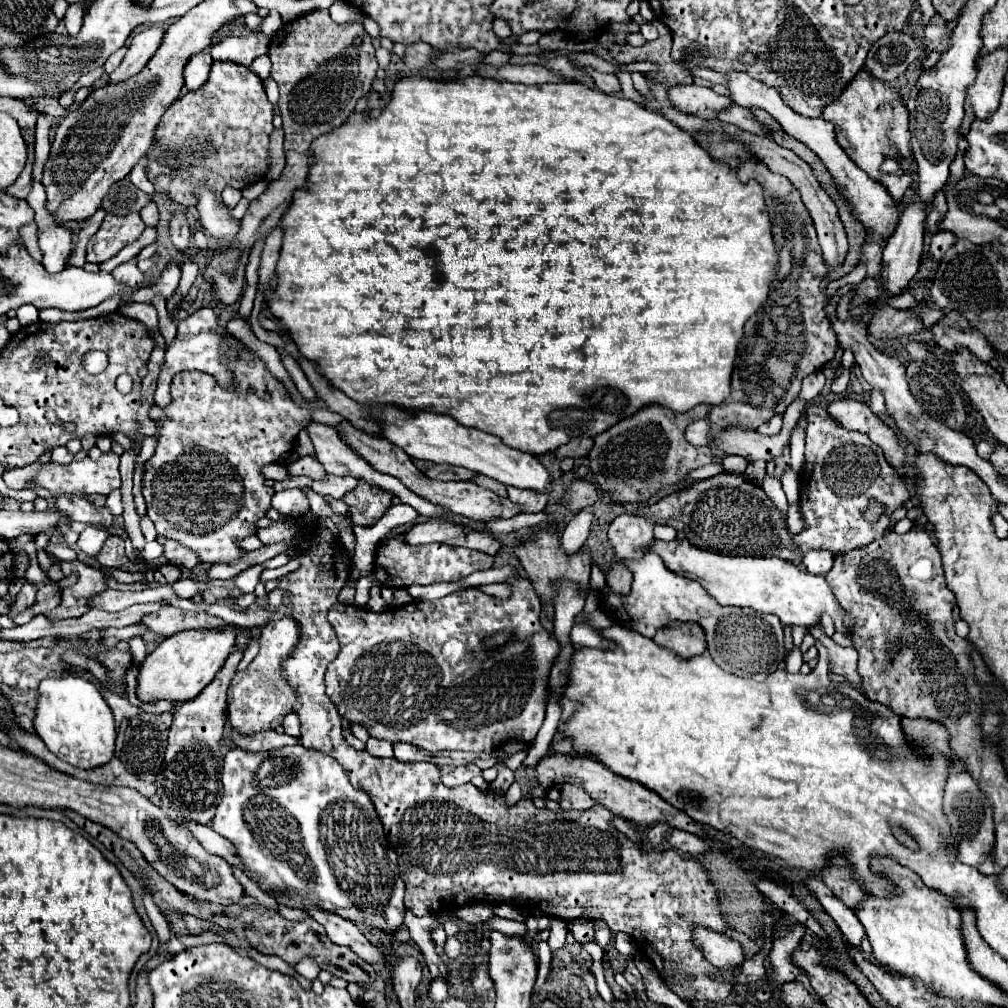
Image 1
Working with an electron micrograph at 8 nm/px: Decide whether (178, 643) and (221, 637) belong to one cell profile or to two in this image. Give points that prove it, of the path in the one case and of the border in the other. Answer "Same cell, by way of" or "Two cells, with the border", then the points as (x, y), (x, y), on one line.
Same cell, by way of (194, 644)

